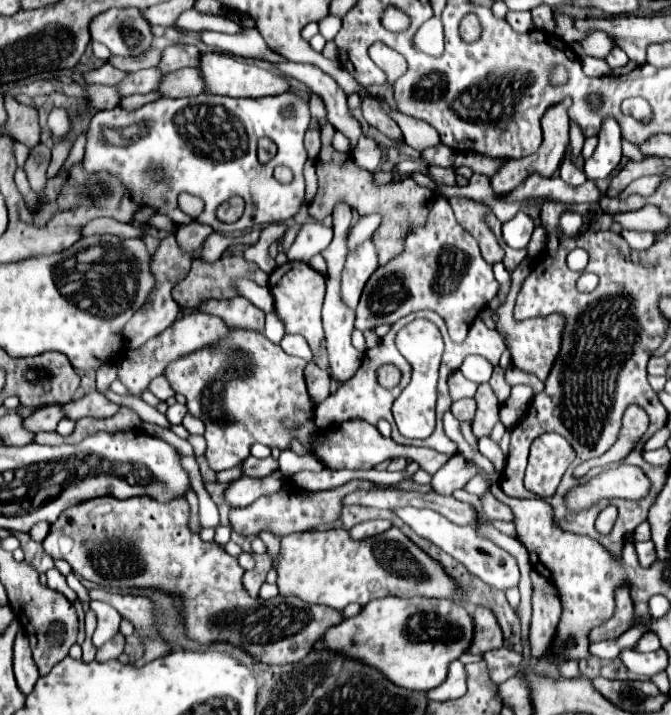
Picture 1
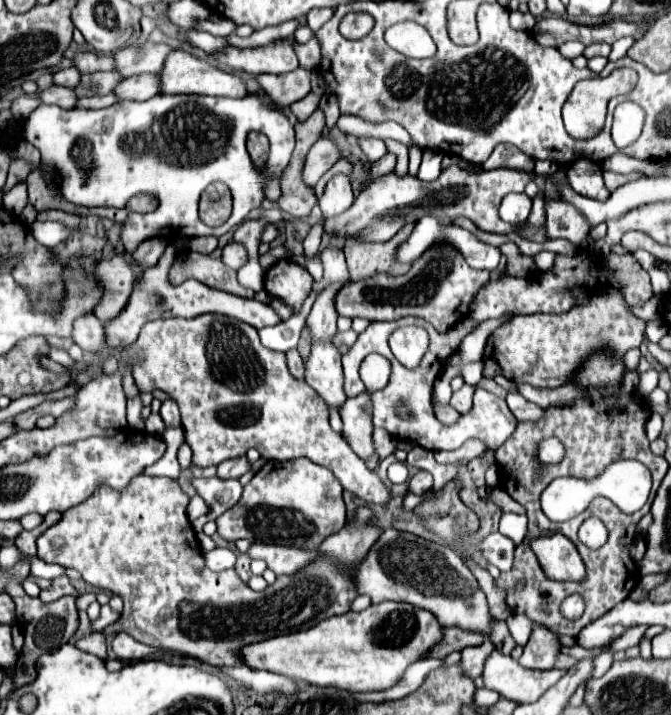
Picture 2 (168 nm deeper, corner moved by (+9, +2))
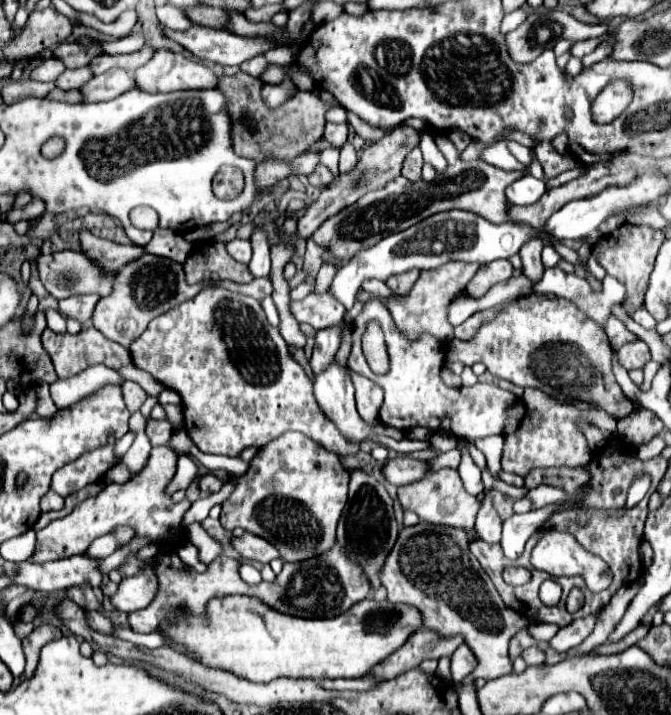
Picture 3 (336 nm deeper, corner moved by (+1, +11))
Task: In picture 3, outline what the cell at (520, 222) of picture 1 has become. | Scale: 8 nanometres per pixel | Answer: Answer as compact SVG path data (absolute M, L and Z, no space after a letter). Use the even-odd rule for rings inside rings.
M524 174L506 188L506 198L512 204L526 206L526 204L534 204L544 192L546 192L544 180L538 180L532 174Z

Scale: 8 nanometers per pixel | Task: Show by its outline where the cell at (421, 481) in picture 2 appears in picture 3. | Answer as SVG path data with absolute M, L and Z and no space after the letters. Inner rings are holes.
M398 456L398 458L390 458L382 464L382 476L384 480L388 480L394 486L406 486L418 478L422 478L426 474L426 466L438 470L442 468L444 460L430 460L430 462L422 462L422 460L414 460L408 456Z

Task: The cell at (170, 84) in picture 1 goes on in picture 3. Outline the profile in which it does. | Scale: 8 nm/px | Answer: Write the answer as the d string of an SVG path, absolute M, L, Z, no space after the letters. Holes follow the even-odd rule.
M114 68L114 70L108 70L108 72L88 80L80 88L80 94L82 94L84 102L102 102L102 100L112 100L132 88L134 88L132 74L126 70Z

